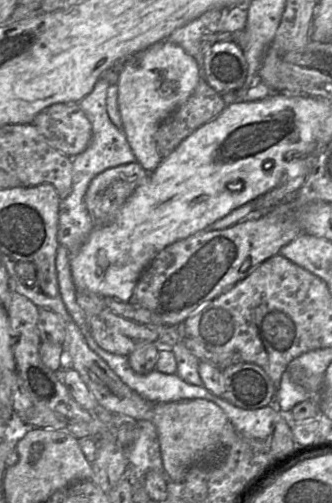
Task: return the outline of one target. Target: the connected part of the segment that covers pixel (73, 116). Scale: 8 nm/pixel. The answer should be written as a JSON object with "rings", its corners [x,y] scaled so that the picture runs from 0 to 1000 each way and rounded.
{"rings":[[[169,205],[108,229],[93,245],[181,304],[220,314],[277,276],[277,250],[235,205]]]}

